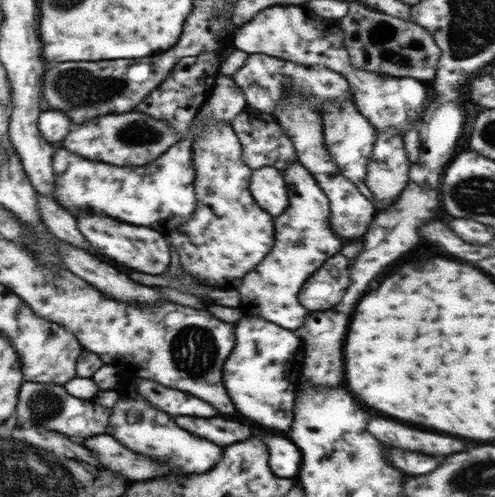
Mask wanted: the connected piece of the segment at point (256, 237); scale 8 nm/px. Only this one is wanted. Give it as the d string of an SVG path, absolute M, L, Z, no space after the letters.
M204 122L204 130L196 136L192 144L192 161L196 169L194 193L196 193L196 211L188 224L184 224L180 230L168 234L170 242L174 244L182 268L192 274L194 278L206 278L204 284L210 286L230 286L238 288L242 278L254 270L262 258L272 250L274 246L274 220L254 200L249 189L250 176L253 168L250 168L242 158L242 145L236 136L231 124L224 122Z

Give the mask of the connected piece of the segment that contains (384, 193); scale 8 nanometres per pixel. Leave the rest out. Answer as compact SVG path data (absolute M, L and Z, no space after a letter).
M394 129L377 133L373 144L365 184L375 199L376 208L387 208L404 190L409 181L411 160L404 148L403 135Z

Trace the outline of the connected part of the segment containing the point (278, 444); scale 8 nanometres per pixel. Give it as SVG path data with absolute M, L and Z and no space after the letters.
M262 436L270 452L270 468L280 478L295 478L300 470L302 453L290 440L280 436Z

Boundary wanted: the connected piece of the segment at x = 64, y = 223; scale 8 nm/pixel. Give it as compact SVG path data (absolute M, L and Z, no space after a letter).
M40 195L38 200L40 200L38 204L40 204L40 214L42 214L42 218L44 218L43 222L46 222L46 226L50 228L50 232L52 232L54 236L58 236L60 240L66 240L66 242L70 242L72 246L82 248L82 250L86 250L86 252L94 252L92 246L90 246L90 242L78 232L76 220L74 220L74 216L70 216L70 212L62 210L62 208L54 202L54 199L48 198L48 196Z

